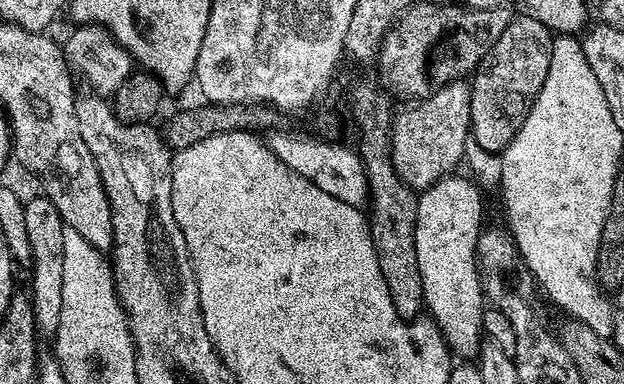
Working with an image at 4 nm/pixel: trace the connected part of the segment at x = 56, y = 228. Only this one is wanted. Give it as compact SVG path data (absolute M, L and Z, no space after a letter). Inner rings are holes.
M43 197L28 199L24 205L26 213L26 234L30 236L30 253L32 262L32 291L30 300L36 329L41 336L55 336L62 310L62 261L64 219L50 200Z

